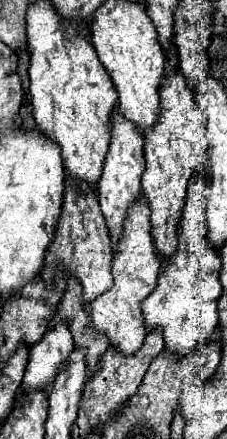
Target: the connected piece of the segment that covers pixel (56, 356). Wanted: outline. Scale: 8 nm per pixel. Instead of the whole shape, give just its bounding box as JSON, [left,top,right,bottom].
[22,322,74,392]

